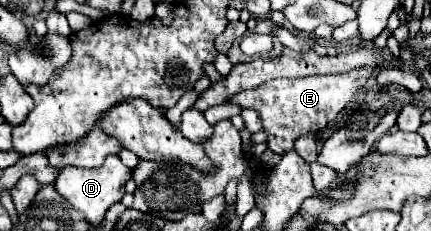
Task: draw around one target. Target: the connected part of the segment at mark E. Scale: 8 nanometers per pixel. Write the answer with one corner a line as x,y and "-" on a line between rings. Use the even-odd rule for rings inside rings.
352,70
348,74
328,74
328,76
308,76
308,78
278,78
266,82
252,90
242,90
234,94
228,102
240,108
256,110
262,120
263,130
268,135
267,146
278,154
286,154
294,148
294,140
308,132
320,132
332,122
338,112
350,102
358,88
366,84
372,70

